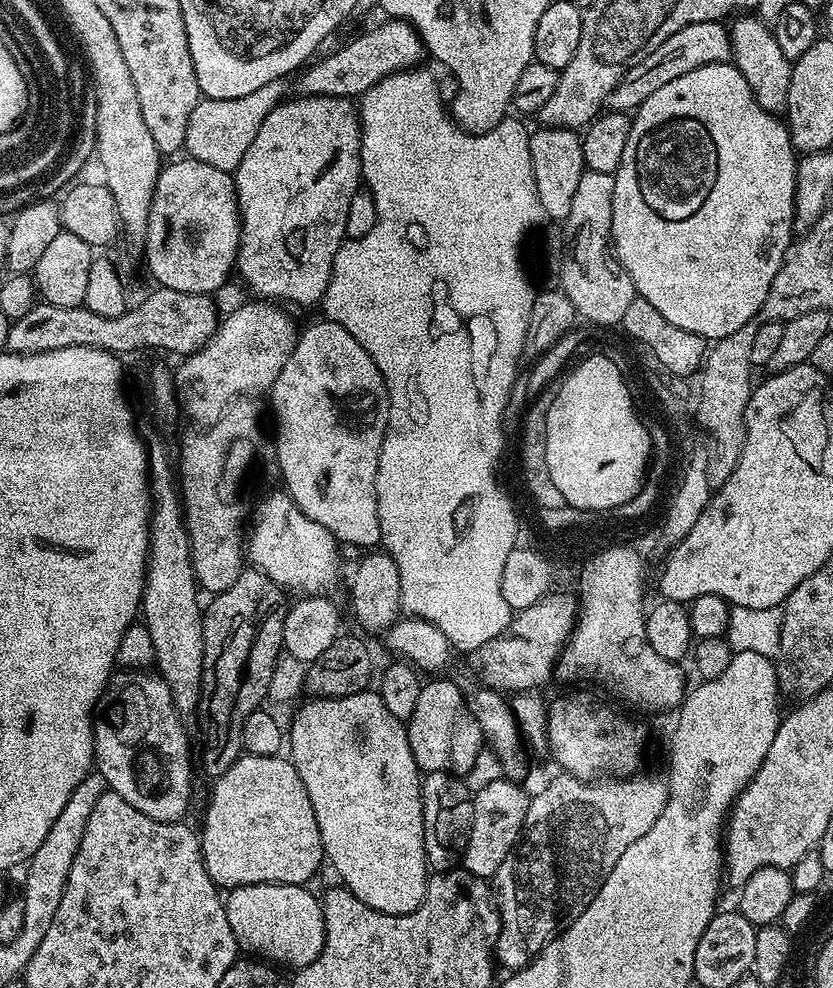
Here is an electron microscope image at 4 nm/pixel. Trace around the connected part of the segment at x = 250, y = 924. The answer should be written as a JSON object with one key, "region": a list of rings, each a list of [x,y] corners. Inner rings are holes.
{"region":[[[247,884],[231,889],[224,909],[237,945],[261,961],[285,964],[291,970],[314,962],[324,945],[324,910],[310,889],[302,884]]]}

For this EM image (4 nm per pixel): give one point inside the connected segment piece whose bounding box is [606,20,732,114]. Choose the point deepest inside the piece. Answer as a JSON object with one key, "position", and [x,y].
{"position":[701,44]}

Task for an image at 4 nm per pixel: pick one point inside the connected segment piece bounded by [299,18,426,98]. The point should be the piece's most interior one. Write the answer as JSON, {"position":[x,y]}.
{"position":[395,46]}

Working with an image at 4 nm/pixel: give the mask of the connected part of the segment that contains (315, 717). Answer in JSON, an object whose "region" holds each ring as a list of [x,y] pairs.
{"region":[[[365,690],[349,696],[308,698],[308,701],[293,714],[292,725],[287,725],[286,752],[294,770],[298,770],[298,778],[302,778],[302,786],[306,786],[306,794],[310,794],[310,806],[314,806],[314,818],[318,818],[318,834],[322,834],[324,854],[327,863],[329,865],[332,863],[333,870],[340,875],[339,883],[354,893],[363,904],[382,914],[405,916],[413,912],[422,902],[428,889],[430,869],[424,849],[424,827],[422,826],[422,798],[420,797],[422,773],[420,767],[414,762],[414,754],[410,750],[405,721],[394,718],[394,714],[386,710],[386,702],[382,702],[380,693],[376,690]]]}

